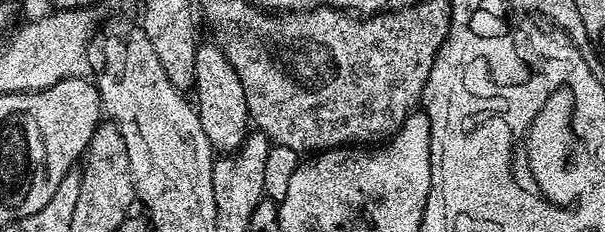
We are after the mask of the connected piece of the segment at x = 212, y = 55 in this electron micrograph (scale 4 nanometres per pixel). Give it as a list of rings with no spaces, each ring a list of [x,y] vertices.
[[[214,42],[200,43],[197,47],[193,95],[199,99],[197,109],[202,129],[208,135],[214,151],[219,154],[236,152],[249,135],[245,86],[241,86],[241,78],[237,78],[237,70],[233,70],[229,58],[225,58],[223,51]]]

